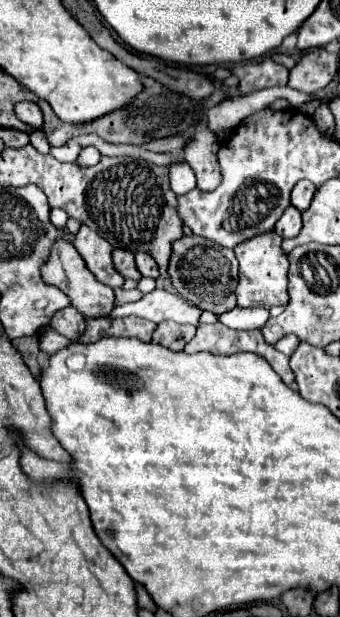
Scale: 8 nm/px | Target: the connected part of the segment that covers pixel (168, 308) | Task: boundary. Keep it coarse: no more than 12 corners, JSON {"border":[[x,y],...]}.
{"border":[[154,289],[140,301],[116,307],[108,317],[130,315],[154,323],[172,319],[198,325],[202,309]]}

